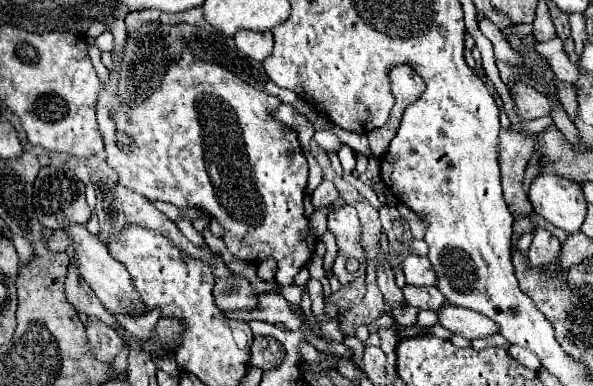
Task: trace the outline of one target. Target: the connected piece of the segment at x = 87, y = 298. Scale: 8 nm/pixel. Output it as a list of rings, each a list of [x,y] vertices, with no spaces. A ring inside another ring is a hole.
[[[70,264],[70,270],[68,270],[66,296],[68,296],[68,300],[76,306],[78,312],[84,312],[84,314],[88,314],[88,316],[98,316],[98,318],[102,318],[108,326],[112,326],[114,330],[116,330],[116,328],[124,330],[122,324],[102,308],[102,302],[96,298],[96,294],[92,292],[92,288],[80,280],[80,274],[78,274],[74,264]]]

